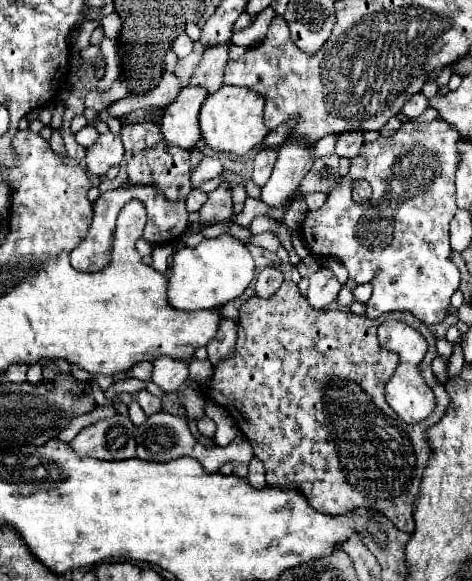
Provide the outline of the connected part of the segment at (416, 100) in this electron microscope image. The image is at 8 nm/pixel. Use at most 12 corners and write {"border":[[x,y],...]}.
{"border":[[422,93],[406,101],[402,113],[412,117],[422,115],[428,99]]}

